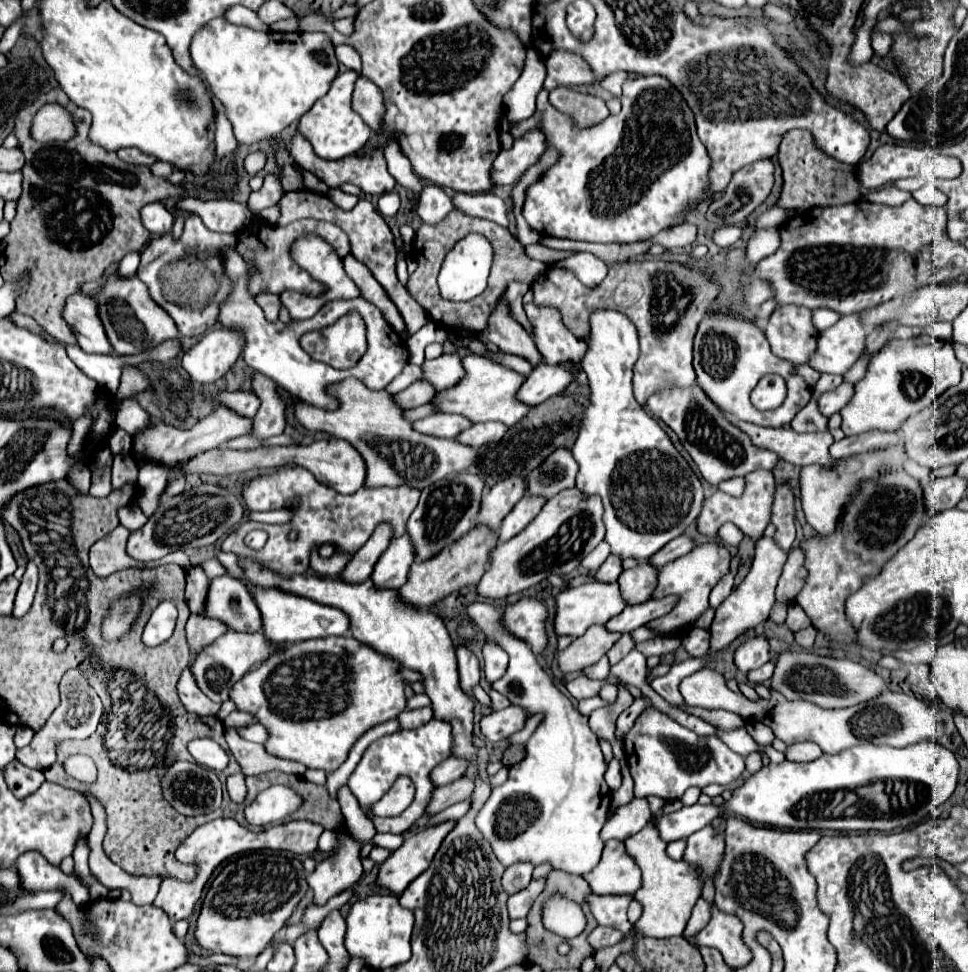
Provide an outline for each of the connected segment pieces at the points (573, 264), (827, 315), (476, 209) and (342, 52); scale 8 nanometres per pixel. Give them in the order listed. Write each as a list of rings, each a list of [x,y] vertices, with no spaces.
[[[576,253],[574,257],[562,259],[558,265],[572,269],[576,273],[576,277],[588,287],[596,287],[596,279],[602,281],[608,273],[606,263],[592,253]]]
[[[814,309],[814,325],[820,331],[832,327],[838,319],[840,319],[840,315],[836,311],[832,311],[832,309]]]
[[[458,193],[454,197],[454,207],[480,219],[494,221],[502,227],[508,227],[508,209],[506,203],[496,197],[494,193],[478,193],[478,195],[466,195]]]
[[[338,45],[336,47],[336,59],[346,69],[352,69],[352,71],[360,73],[360,57],[358,57],[358,53],[350,45]]]

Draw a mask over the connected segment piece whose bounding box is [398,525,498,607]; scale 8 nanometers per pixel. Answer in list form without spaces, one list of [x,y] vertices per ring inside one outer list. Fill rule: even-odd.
[[[476,525],[472,527],[464,537],[442,549],[438,555],[426,559],[426,561],[414,561],[410,567],[408,583],[402,585],[398,591],[404,601],[418,605],[418,607],[428,607],[442,597],[446,597],[452,591],[462,589],[464,585],[476,585],[478,577],[486,573],[486,561],[490,563],[492,559],[492,549],[498,545],[498,535],[486,527],[486,525]]]

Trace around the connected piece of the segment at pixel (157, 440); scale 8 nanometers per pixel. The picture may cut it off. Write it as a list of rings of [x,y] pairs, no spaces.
[[[220,405],[208,417],[200,419],[188,431],[182,431],[182,429],[176,429],[172,425],[164,425],[164,423],[158,421],[154,427],[148,427],[146,431],[138,433],[132,441],[132,447],[142,457],[150,457],[150,459],[166,463],[168,467],[174,467],[178,461],[186,461],[192,455],[198,455],[198,453],[208,451],[208,449],[222,447],[230,439],[236,439],[236,437],[242,437],[242,435],[252,435],[252,433],[254,433],[254,421],[250,417],[242,417],[236,411]]]

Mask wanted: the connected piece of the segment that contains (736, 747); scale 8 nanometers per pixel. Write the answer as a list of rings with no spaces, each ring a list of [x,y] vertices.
[[[734,729],[734,731],[730,731],[730,733],[718,731],[718,735],[720,735],[720,739],[730,741],[730,749],[736,751],[736,753],[740,753],[740,755],[744,755],[744,757],[750,755],[750,753],[754,753],[754,751],[758,749],[758,745],[756,745],[754,739],[746,733],[746,729]]]

